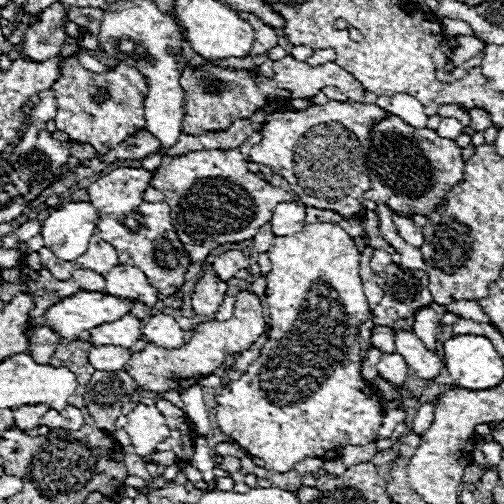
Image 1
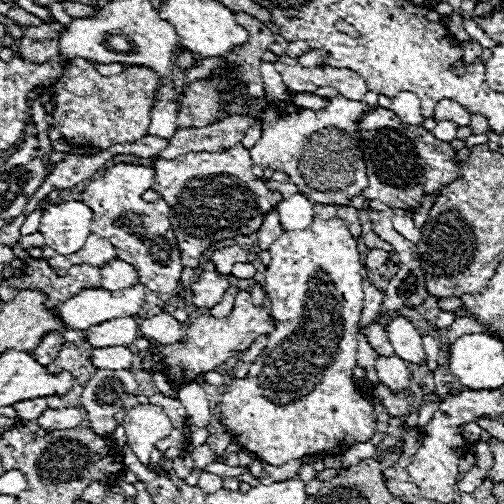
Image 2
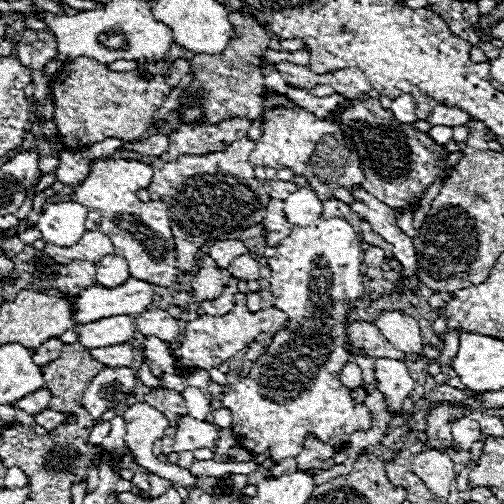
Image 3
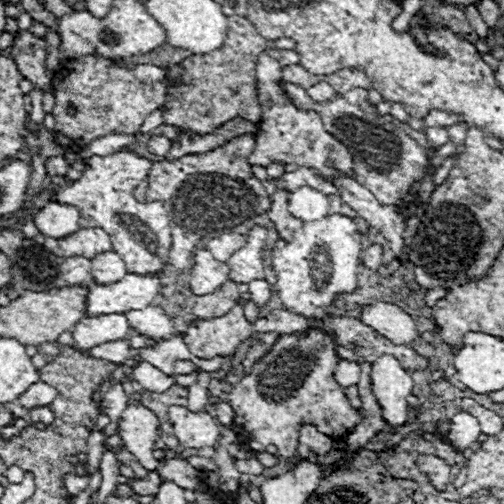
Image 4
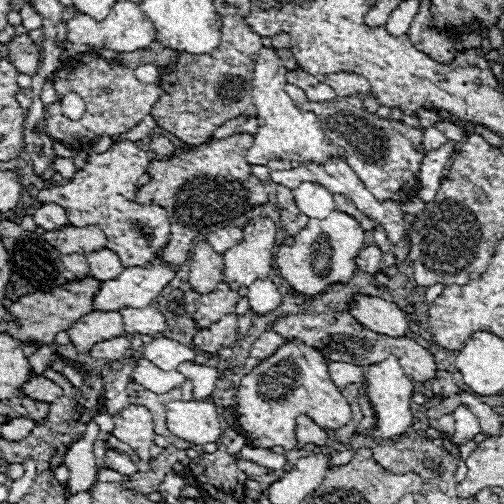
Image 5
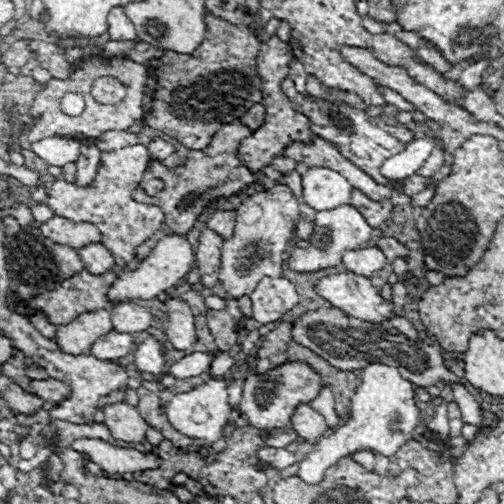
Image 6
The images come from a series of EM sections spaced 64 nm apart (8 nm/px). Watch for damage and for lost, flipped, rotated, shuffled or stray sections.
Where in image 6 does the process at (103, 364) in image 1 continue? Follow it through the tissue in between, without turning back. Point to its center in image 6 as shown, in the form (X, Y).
(114, 346)

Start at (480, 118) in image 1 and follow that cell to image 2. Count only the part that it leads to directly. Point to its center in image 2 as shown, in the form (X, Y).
(479, 125)

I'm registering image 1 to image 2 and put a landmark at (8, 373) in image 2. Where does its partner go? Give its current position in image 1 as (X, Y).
(8, 373)

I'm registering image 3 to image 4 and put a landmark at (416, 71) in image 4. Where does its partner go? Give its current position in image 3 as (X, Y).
(416, 71)

